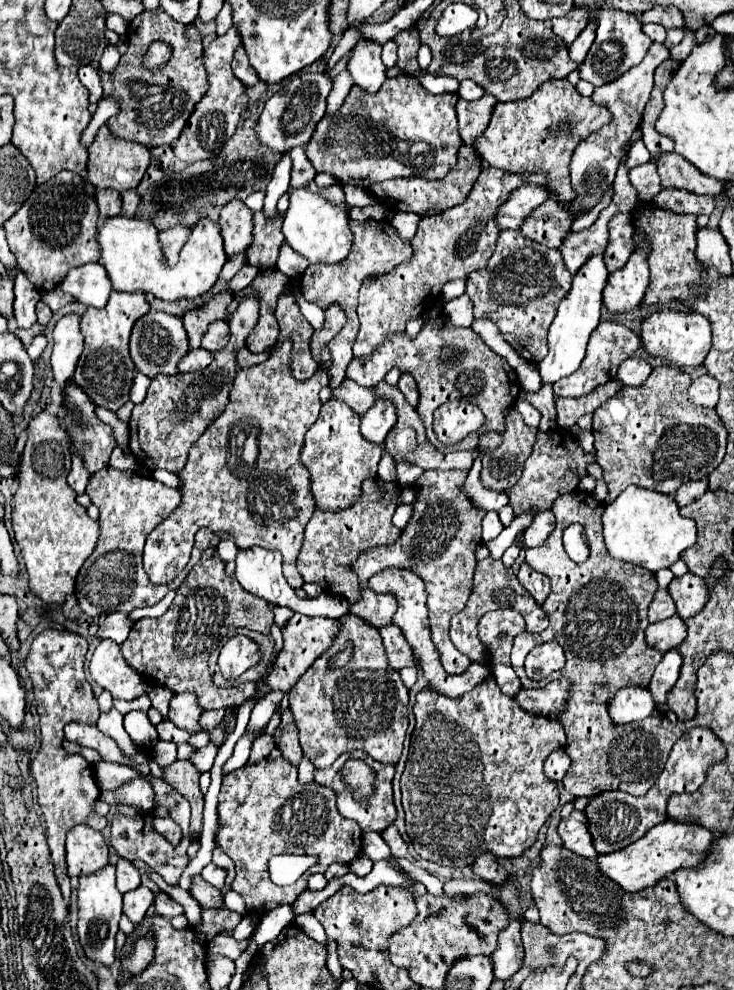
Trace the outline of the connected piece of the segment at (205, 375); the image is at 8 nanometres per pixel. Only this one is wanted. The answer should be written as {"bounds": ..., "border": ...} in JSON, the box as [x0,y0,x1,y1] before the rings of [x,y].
{"bounds":[129,292,259,472],"border":[[[247,292],[245,300],[233,312],[229,320],[231,340],[223,352],[213,354],[213,362],[207,370],[191,372],[191,374],[177,374],[177,376],[155,376],[147,390],[147,398],[143,404],[133,408],[133,416],[129,420],[129,448],[133,456],[143,464],[147,470],[169,470],[179,472],[183,468],[185,458],[193,442],[205,432],[205,428],[215,420],[221,410],[227,406],[231,384],[237,372],[235,352],[245,348],[245,340],[255,326],[259,316],[259,296],[255,292]]]}

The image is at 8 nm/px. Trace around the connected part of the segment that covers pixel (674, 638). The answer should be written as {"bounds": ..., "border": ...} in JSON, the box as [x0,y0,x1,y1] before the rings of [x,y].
{"bounds":[645,616,685,654],"border":[[[671,616],[663,622],[649,624],[645,630],[647,646],[651,646],[663,654],[677,648],[683,640],[685,640],[685,622],[679,616]]]}

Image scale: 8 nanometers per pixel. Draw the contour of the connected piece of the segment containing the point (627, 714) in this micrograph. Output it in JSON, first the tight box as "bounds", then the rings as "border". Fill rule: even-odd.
{"bounds":[607,688,655,724],"border":[[[621,688],[613,698],[607,700],[607,712],[613,724],[641,722],[651,716],[655,704],[651,704],[651,694],[645,688]]]}

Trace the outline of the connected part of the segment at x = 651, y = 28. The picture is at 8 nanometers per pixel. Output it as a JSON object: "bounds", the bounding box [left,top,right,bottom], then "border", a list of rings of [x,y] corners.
{"bounds":[643,24,665,42],"border":[[[643,24],[643,32],[653,40],[653,42],[663,42],[665,40],[665,28],[659,24]]]}

